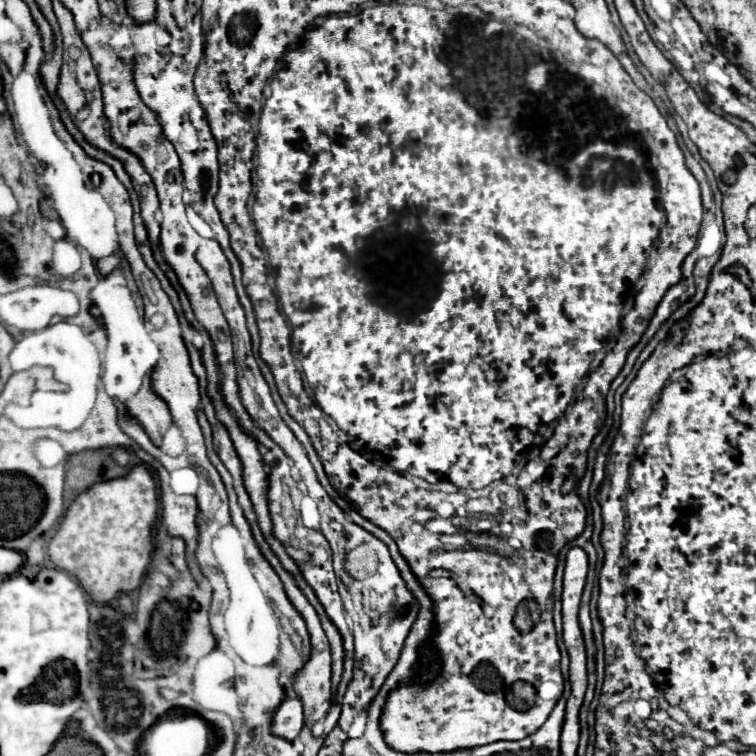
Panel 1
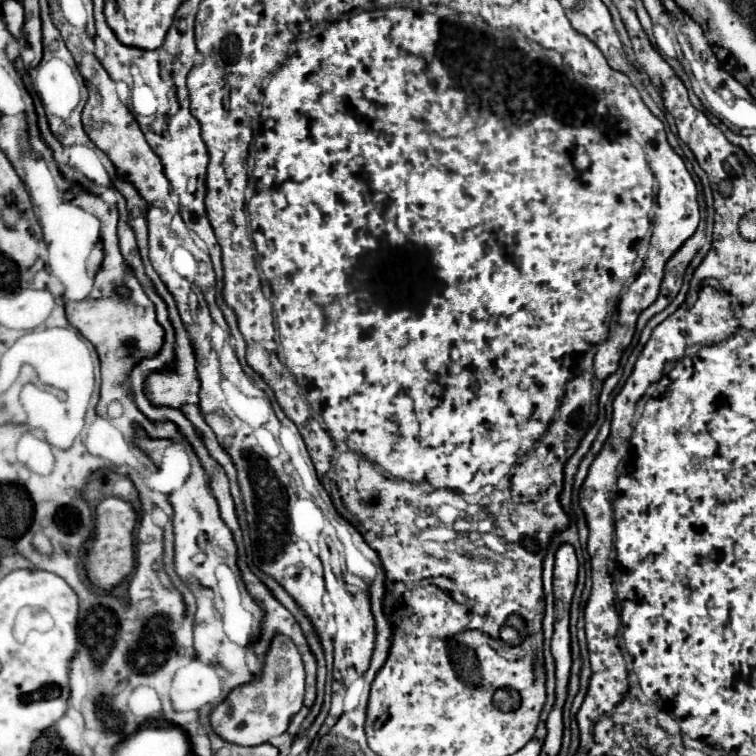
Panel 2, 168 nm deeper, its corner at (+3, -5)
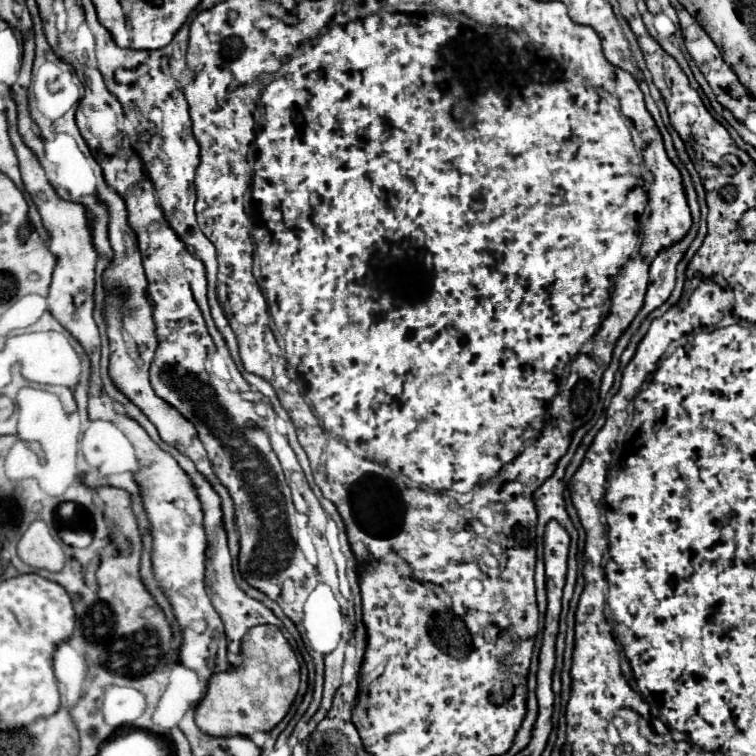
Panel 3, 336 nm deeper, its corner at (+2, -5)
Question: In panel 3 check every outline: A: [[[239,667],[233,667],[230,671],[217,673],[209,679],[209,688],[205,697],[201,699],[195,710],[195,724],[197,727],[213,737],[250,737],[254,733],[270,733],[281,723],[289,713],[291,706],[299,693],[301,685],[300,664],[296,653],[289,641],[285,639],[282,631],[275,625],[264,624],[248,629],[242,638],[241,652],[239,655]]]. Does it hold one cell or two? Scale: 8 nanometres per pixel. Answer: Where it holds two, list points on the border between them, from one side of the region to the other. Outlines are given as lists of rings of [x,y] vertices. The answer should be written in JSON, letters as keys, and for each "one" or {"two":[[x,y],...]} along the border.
{"A":"one"}

